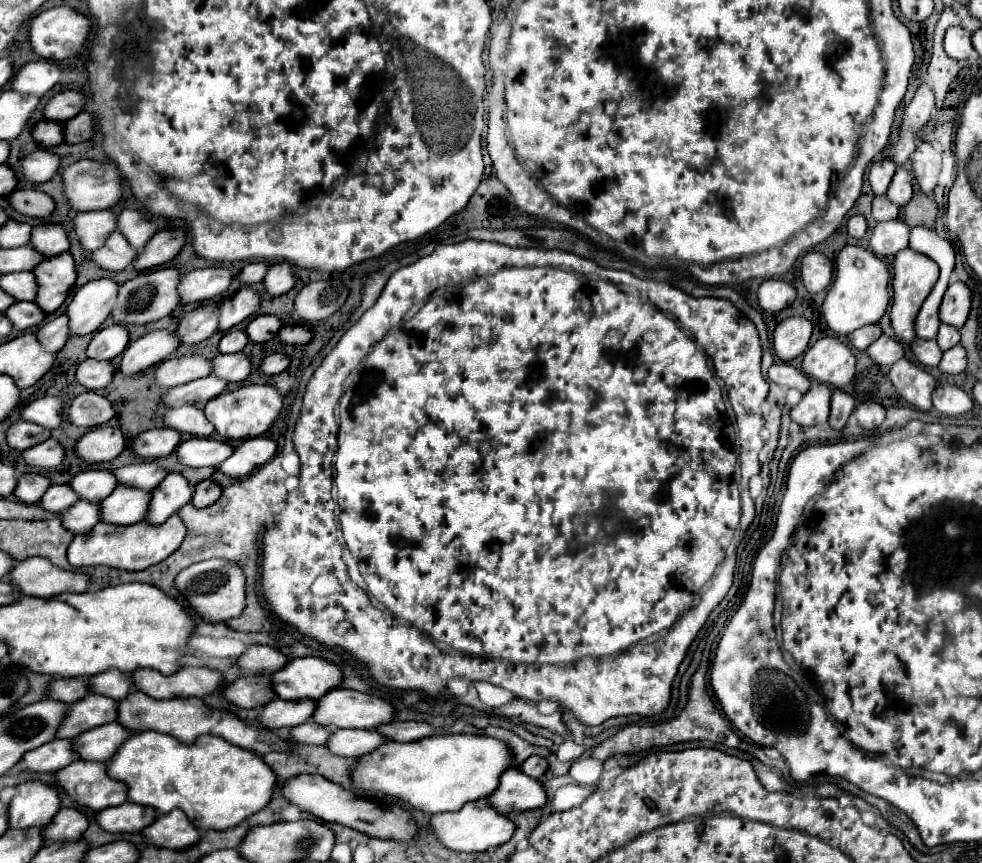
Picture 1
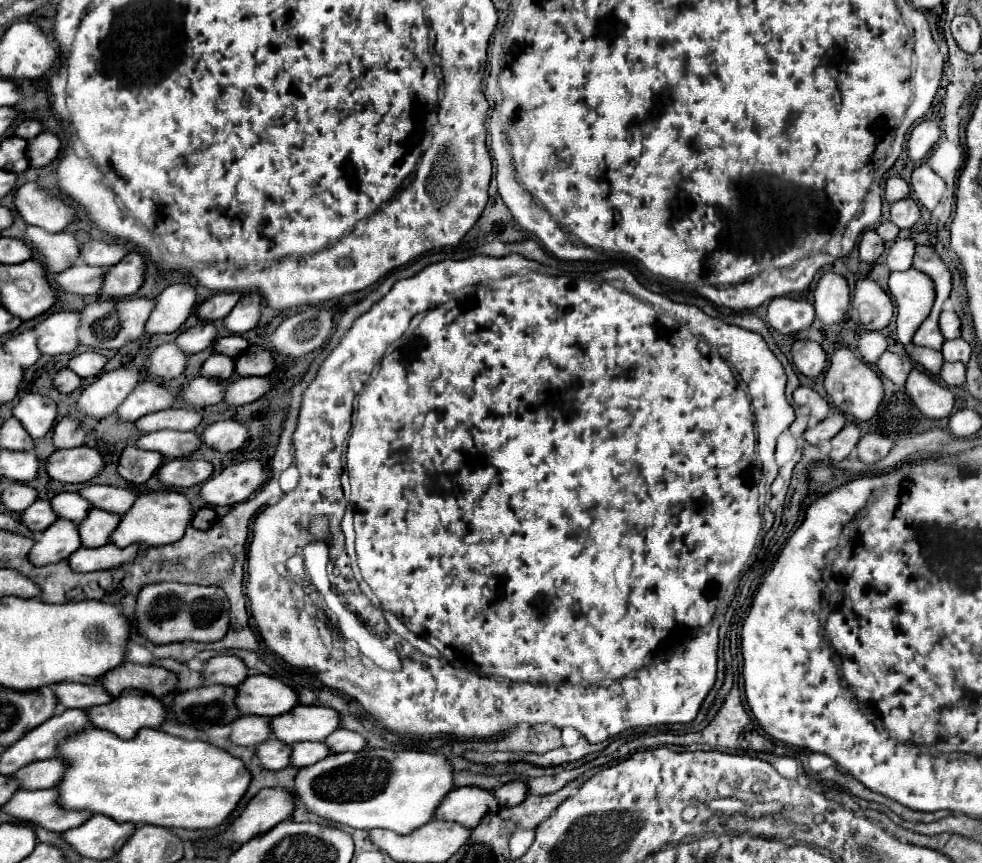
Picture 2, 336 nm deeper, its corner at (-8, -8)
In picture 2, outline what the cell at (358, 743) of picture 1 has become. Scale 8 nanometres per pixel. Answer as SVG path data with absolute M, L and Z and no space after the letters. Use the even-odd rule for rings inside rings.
M304 742L304 744L294 744L292 746L292 766L296 768L304 768L304 766L312 766L320 760L324 760L326 756L330 756L332 750L326 746L326 742Z

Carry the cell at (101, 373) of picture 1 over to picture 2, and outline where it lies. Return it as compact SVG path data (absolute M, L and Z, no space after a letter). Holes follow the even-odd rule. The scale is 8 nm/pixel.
M64 368L64 370L56 372L56 376L54 376L54 386L56 386L60 392L64 392L64 394L70 394L70 392L78 390L80 384L82 384L82 378L76 376L70 368Z

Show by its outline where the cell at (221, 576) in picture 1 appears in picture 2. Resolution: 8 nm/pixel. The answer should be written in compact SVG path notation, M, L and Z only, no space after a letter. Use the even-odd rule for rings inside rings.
M178 582L148 584L140 590L136 602L138 632L154 644L170 642L216 642L224 638L230 626L230 604L222 588Z

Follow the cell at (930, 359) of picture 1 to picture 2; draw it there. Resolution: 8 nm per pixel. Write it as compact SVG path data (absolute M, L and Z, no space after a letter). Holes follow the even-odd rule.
M908 344L904 346L906 348L906 354L918 362L924 370L928 370L930 374L940 374L940 368L944 364L944 358L942 358L942 352L938 350L932 350L932 348L924 348L924 346L916 346L916 344Z

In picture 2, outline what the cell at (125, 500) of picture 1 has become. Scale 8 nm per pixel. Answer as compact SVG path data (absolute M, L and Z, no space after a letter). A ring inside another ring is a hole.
M92 508L88 516L78 524L82 546L86 548L98 548L110 542L110 536L114 528L118 526L120 516L112 512L104 512L100 508Z

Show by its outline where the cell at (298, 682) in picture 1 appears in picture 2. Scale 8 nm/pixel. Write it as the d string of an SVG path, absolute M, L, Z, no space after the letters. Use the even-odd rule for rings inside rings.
M248 676L238 688L236 704L244 714L280 716L298 704L298 694L278 678L272 676Z

